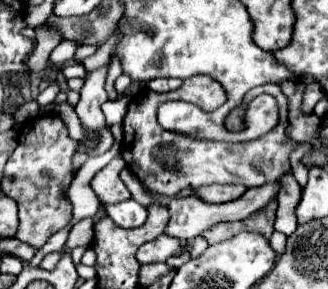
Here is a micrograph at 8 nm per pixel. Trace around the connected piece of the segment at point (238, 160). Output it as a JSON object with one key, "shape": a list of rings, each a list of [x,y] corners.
{"shape":[[[196,75],[182,83],[180,89],[168,93],[144,91],[134,97],[128,105],[128,113],[124,117],[124,141],[122,141],[122,159],[128,163],[128,169],[152,191],[164,195],[176,195],[182,189],[198,189],[202,185],[212,183],[240,183],[246,187],[258,187],[264,183],[278,181],[284,173],[292,171],[290,153],[298,145],[286,133],[288,129],[288,97],[282,93],[280,85],[264,85],[248,91],[250,99],[260,94],[274,95],[280,105],[280,121],[278,125],[260,137],[258,141],[248,143],[196,143],[186,137],[178,137],[166,129],[162,129],[156,121],[156,109],[160,103],[168,99],[182,99],[202,107],[204,111],[214,111],[226,101],[226,93],[222,85],[208,75]]]}

